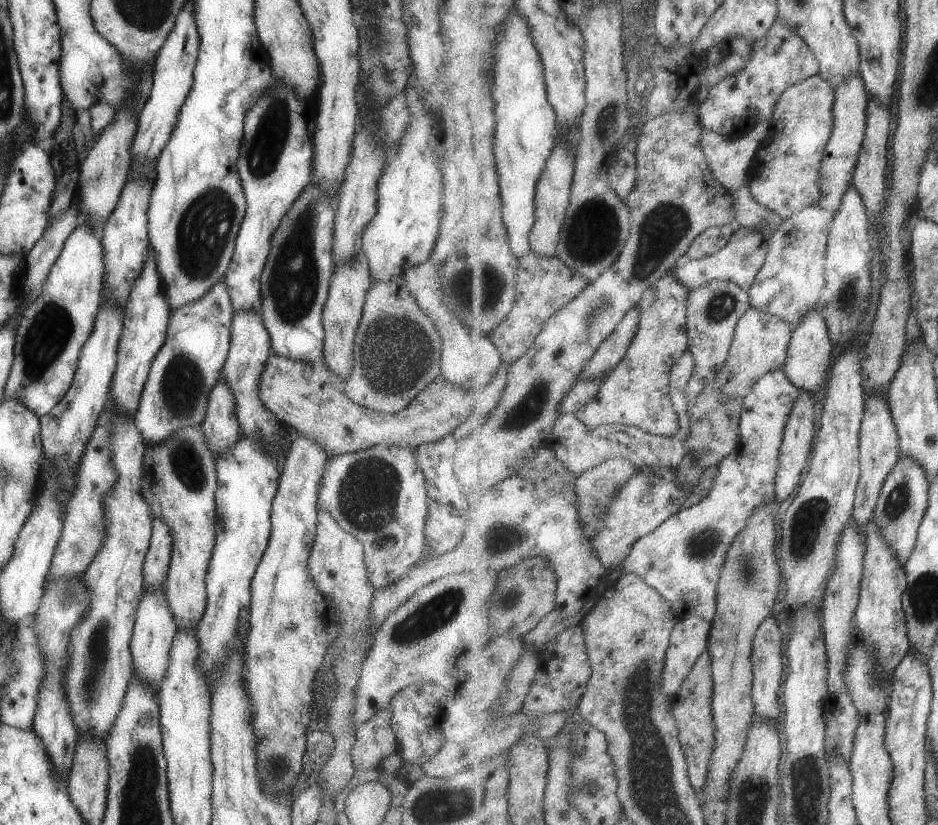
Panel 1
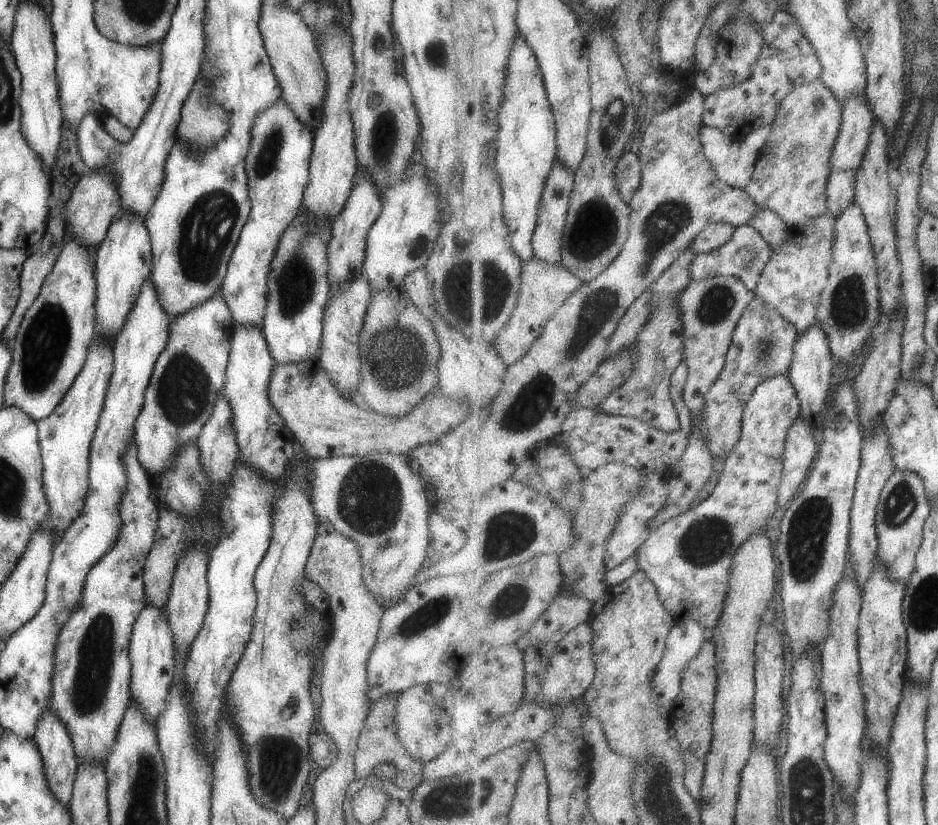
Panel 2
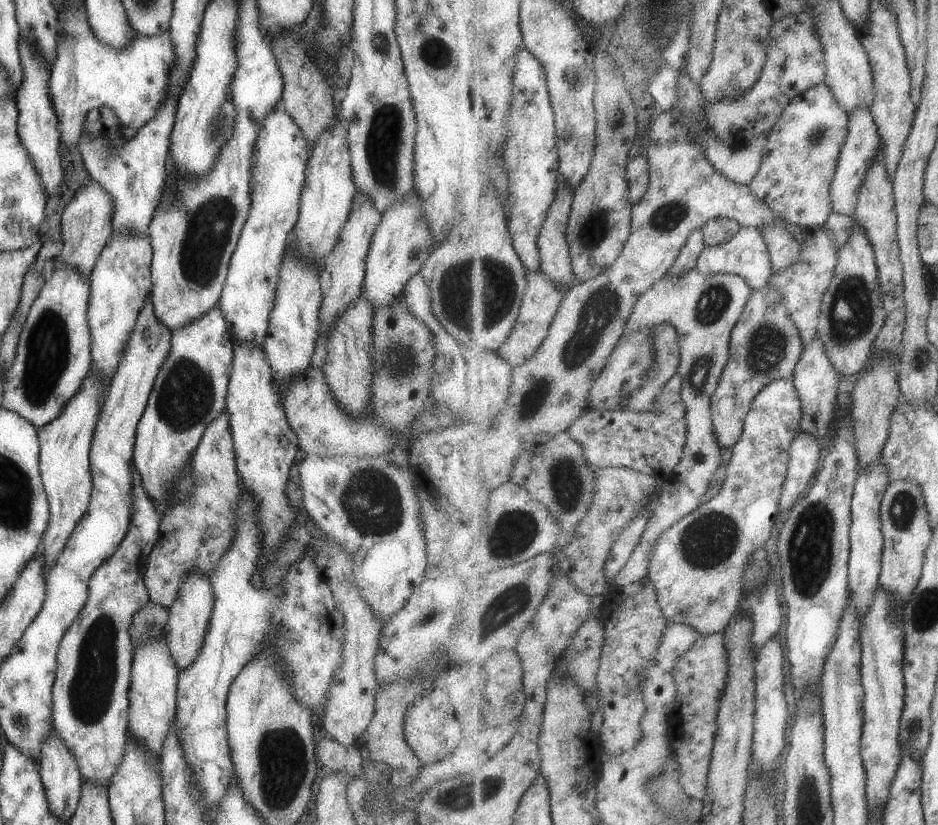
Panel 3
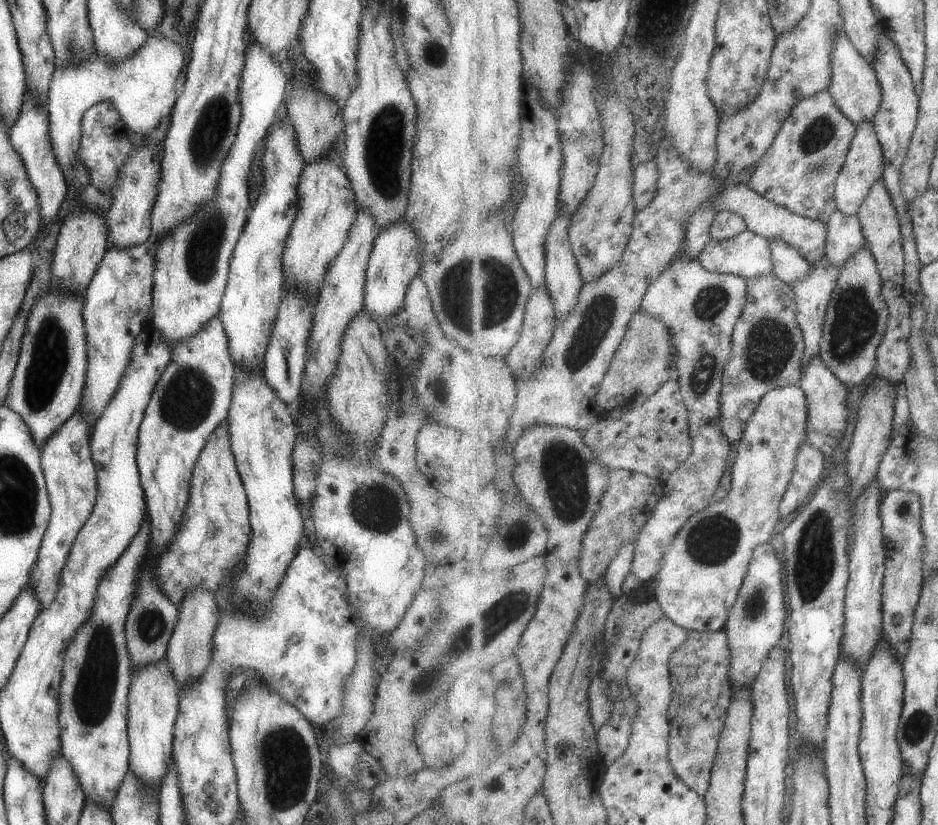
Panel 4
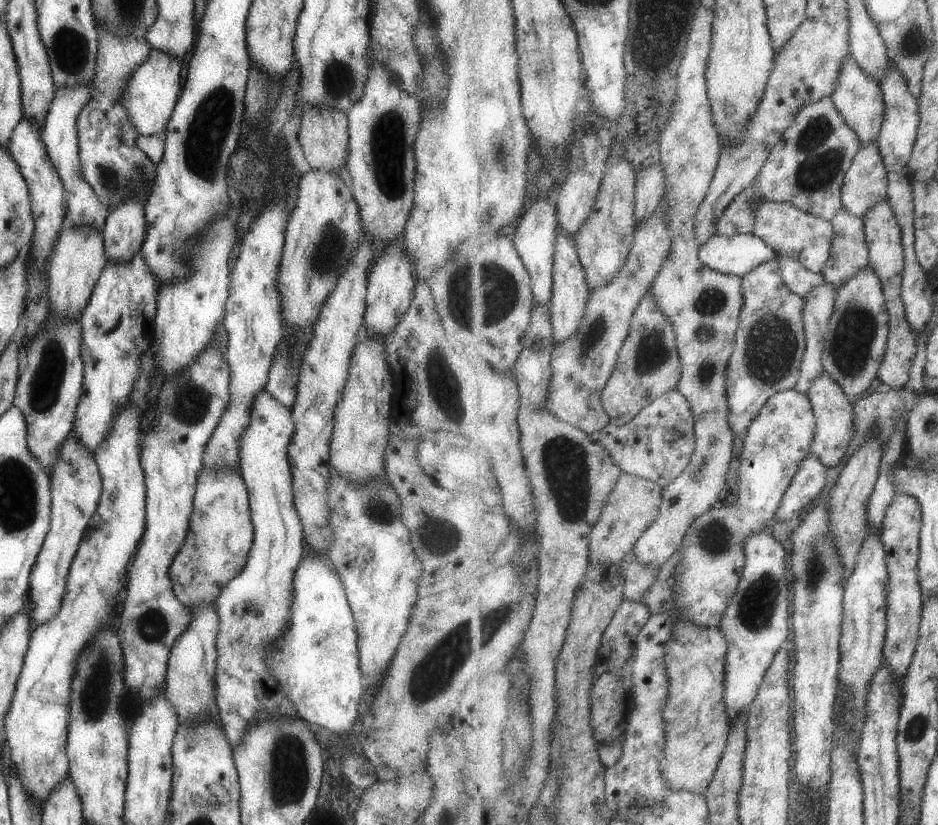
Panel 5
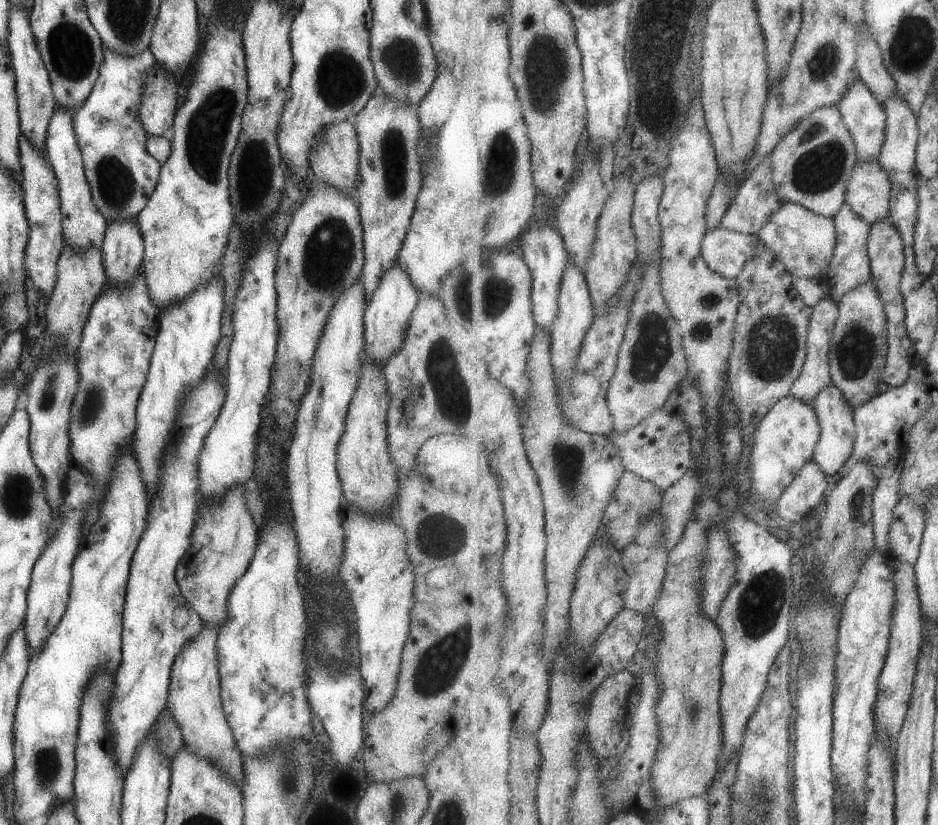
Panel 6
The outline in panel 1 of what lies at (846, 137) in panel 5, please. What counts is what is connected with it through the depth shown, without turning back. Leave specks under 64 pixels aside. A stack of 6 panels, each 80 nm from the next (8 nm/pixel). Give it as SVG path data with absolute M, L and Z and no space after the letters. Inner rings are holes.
M820 75L791 86L778 101L769 138L750 169L751 194L759 205L787 219L821 203L822 161L834 132L835 92Z

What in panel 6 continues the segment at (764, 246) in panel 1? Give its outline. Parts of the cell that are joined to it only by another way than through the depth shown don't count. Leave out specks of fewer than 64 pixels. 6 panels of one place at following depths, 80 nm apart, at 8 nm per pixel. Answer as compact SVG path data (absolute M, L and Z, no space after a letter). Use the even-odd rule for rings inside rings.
M719 226L704 235L702 257L711 270L728 279L737 279L760 242L756 235L733 232Z

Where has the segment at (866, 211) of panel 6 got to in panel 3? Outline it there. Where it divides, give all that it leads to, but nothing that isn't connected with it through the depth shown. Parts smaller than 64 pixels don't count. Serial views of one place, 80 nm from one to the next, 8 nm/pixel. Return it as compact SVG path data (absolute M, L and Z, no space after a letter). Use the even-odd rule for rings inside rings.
M857 109L849 117L849 132L839 157L838 171L835 173L832 182L831 196L835 213L854 216L858 207L862 184L879 156L882 140L878 133L878 124L869 109Z

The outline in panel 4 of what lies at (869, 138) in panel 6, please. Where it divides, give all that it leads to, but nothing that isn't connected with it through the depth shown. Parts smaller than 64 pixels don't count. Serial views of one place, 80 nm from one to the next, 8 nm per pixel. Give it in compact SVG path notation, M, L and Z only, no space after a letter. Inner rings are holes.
M844 28L836 41L833 60L834 70L832 71L832 83L829 91L835 99L835 104L838 104L841 112L856 128L863 123L874 124L883 102L882 84L879 82L876 70L849 40Z

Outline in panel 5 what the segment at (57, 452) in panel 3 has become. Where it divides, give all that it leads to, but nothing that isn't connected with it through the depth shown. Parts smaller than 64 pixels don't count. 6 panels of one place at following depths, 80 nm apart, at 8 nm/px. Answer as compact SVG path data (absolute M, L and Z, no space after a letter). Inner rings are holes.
M71 432L59 447L57 460L49 470L49 478L49 530L31 567L25 600L25 610L30 620L30 628L33 629L55 616L59 610L69 565L78 549L87 521L94 514L102 489L94 456L74 440Z

